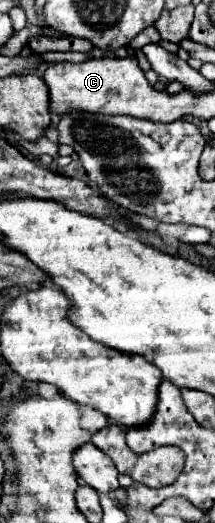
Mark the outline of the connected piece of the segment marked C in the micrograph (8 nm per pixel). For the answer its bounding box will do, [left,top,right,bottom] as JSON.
[44,56,174,118]

